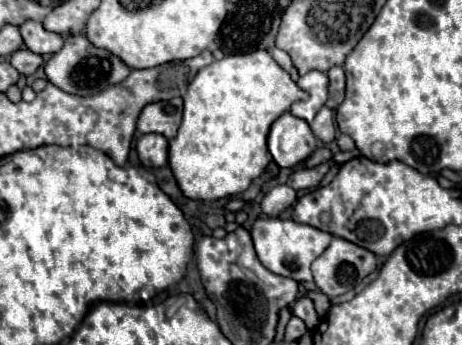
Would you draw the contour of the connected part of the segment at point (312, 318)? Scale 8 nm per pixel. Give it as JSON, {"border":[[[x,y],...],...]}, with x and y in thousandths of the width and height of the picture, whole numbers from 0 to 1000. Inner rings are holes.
{"border":[[[652,861],[652,867],[639,872],[639,884],[634,884],[634,913],[647,919],[652,930],[660,930],[665,954],[682,954],[682,948],[695,936],[695,913],[682,901],[673,867],[665,867],[665,861]]]}

